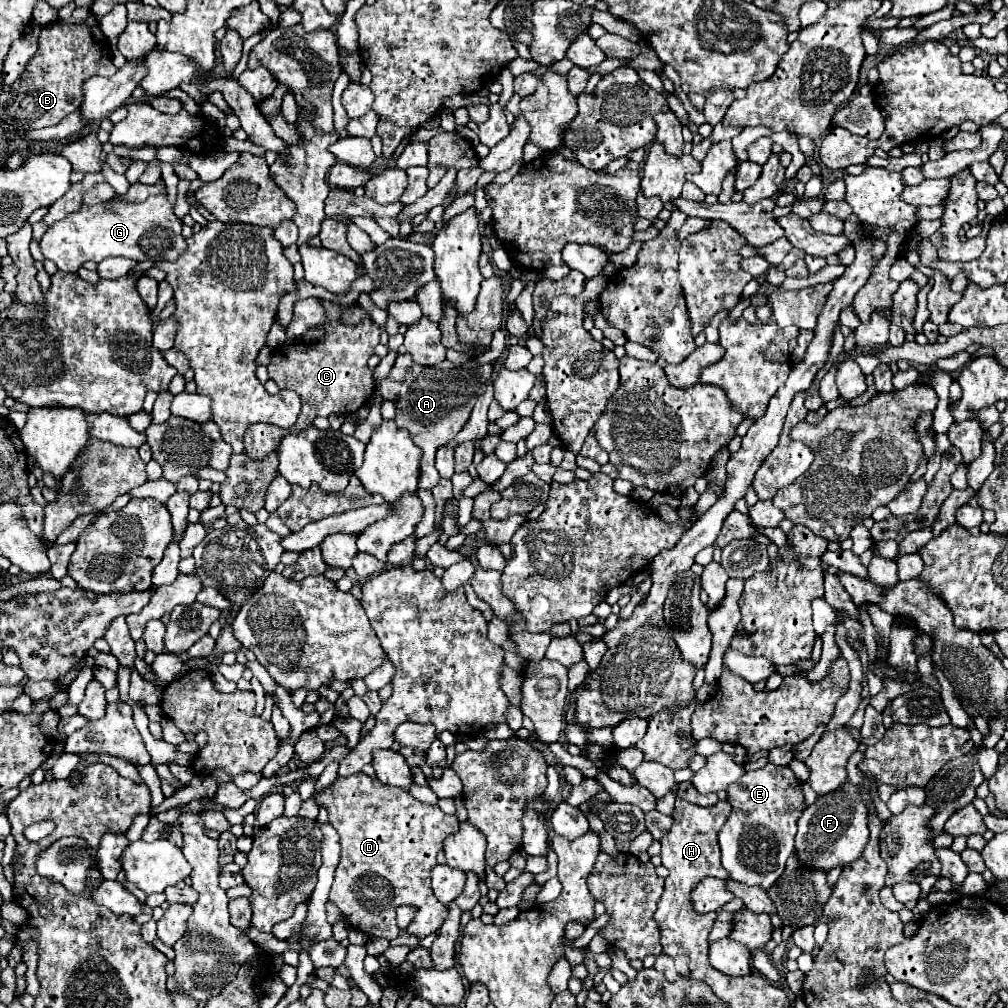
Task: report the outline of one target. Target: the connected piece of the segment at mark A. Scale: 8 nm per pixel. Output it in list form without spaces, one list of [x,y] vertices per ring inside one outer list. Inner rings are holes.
[[[399,353],[389,377],[379,383],[377,391],[383,395],[383,399],[393,401],[397,407],[397,427],[407,429],[411,441],[423,451],[419,489],[433,489],[439,483],[439,473],[435,469],[435,453],[463,429],[477,397],[485,389],[485,381],[491,377],[491,371],[493,367],[489,363],[477,367],[473,359],[467,363],[467,367],[459,369],[451,369],[449,361],[425,367],[413,363],[409,353]]]

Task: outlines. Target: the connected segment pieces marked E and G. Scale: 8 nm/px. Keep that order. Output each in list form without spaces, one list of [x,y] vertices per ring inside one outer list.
[[[767,763],[763,769],[745,773],[727,789],[731,813],[719,831],[721,861],[733,881],[759,885],[765,891],[781,877],[787,857],[793,853],[797,819],[805,811],[801,783],[789,767]]]
[[[117,195],[113,199],[81,205],[79,211],[53,223],[41,237],[41,251],[61,271],[77,271],[85,261],[103,261],[107,257],[129,257],[137,261],[175,261],[185,249],[181,221],[173,213],[167,195],[153,195],[141,203],[125,203]]]

